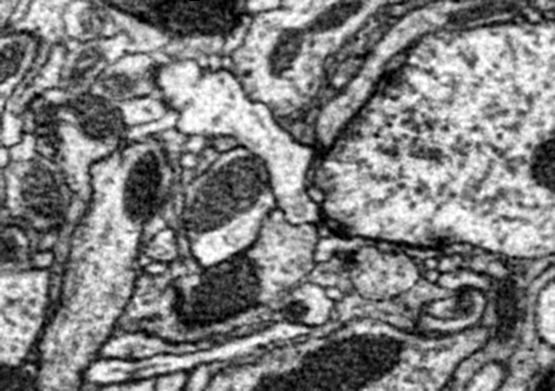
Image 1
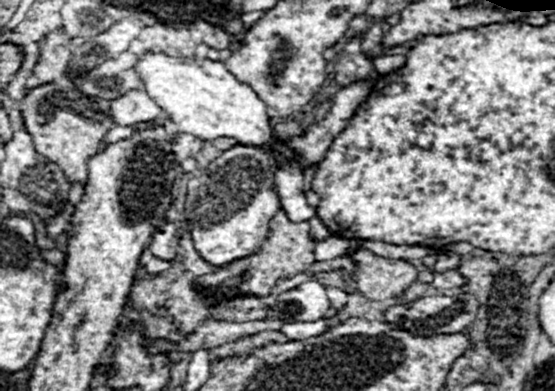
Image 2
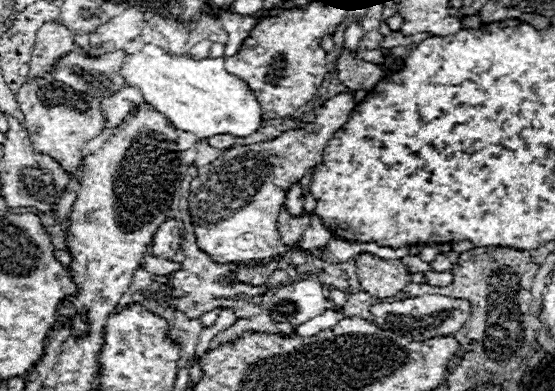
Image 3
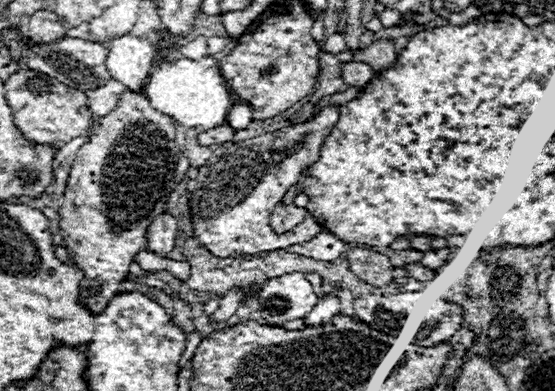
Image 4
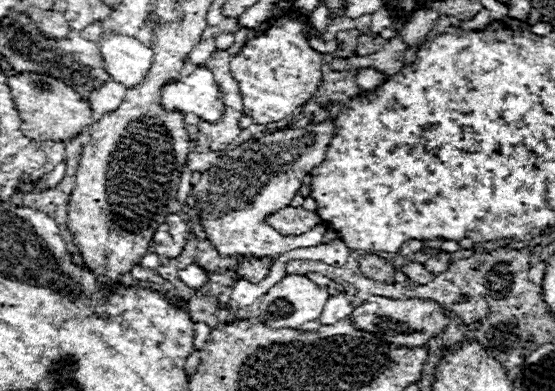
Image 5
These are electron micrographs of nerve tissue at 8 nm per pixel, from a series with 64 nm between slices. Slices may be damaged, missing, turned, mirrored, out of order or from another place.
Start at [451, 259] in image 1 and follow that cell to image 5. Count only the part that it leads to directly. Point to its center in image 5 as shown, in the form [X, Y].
[437, 264]

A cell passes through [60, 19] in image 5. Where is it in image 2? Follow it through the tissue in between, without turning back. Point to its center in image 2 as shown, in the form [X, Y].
[55, 54]

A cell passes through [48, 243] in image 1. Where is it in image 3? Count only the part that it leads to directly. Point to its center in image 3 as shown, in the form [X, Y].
[66, 201]

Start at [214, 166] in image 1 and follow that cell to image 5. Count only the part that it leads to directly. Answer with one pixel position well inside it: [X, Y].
[261, 177]

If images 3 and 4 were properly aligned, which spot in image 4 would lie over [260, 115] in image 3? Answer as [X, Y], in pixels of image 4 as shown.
[256, 113]

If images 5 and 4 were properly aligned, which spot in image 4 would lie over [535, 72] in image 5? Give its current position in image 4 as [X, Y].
[525, 66]

